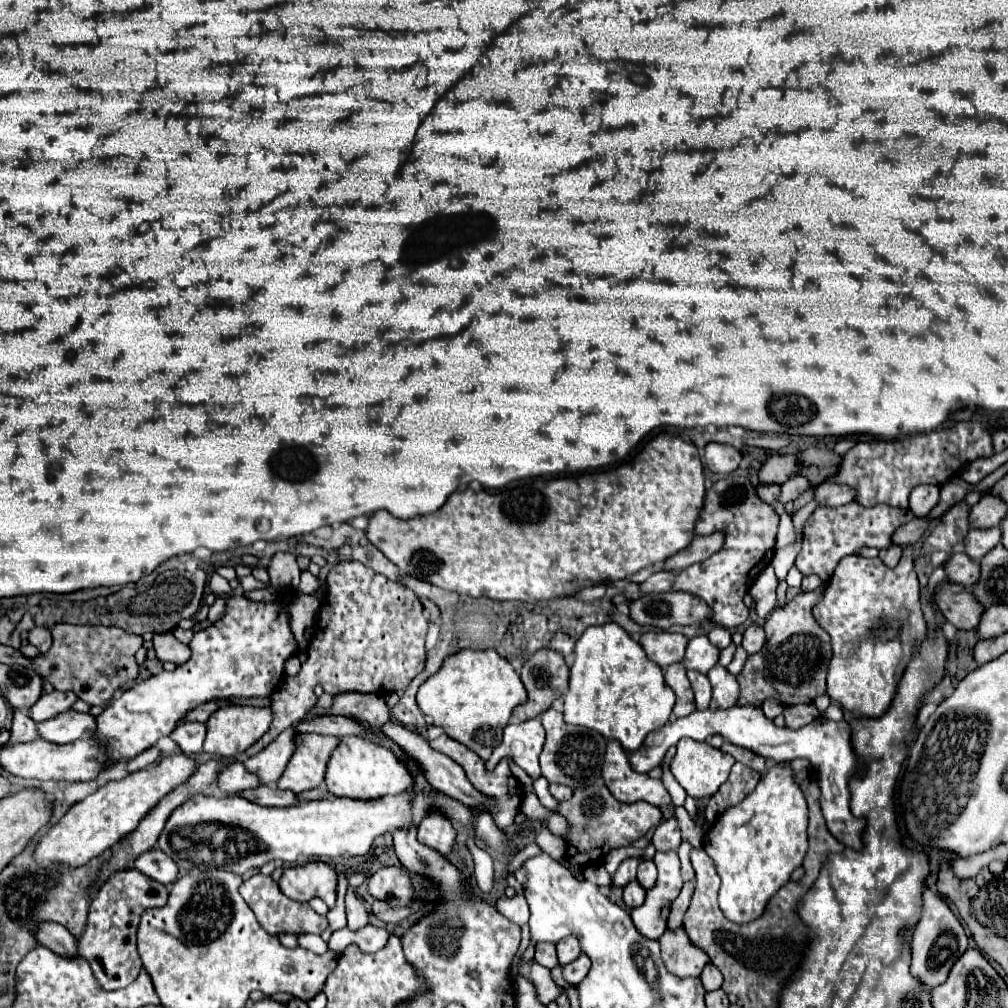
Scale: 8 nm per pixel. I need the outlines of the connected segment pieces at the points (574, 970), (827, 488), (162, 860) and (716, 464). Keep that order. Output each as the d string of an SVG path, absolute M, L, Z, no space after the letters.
M582 954L582 956L578 956L574 962L570 962L570 964L566 964L566 966L562 968L562 976L564 976L564 980L566 980L570 986L578 986L578 984L586 978L588 970L590 970L588 956Z
M824 482L816 488L816 500L822 506L842 506L848 504L856 498L856 490L852 490L852 486L848 484L840 484L840 482Z
M152 848L152 850L144 852L144 854L140 854L136 858L134 866L142 874L158 880L164 886L172 884L176 880L176 872L178 872L176 870L176 862L172 862L172 858L168 858L160 848Z
M708 444L704 452L704 466L714 474L730 474L738 468L742 454L726 444Z

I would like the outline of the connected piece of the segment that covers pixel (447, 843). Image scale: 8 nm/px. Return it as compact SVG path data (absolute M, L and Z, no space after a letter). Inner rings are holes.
M432 810L432 814L422 818L422 822L418 824L418 840L440 854L448 854L456 840L456 832L448 818Z

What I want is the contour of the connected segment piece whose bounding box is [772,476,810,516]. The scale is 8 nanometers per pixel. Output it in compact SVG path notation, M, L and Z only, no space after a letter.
M792 476L792 478L788 478L788 482L784 482L780 488L782 488L780 498L776 498L776 502L772 504L778 516L782 516L782 514L786 512L786 510L784 510L784 504L786 504L788 500L796 500L806 488L810 488L810 484L808 484L808 480L802 478L802 476L800 476L800 478L798 478L798 476Z

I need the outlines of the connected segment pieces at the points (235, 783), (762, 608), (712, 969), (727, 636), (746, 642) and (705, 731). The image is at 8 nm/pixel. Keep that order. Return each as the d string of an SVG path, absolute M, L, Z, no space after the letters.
M232 760L228 766L224 766L224 772L218 774L218 788L224 794L238 794L242 790L256 788L256 786L260 786L258 776L250 774L242 766L242 762L236 762L236 760Z
M768 566L754 582L754 586L750 588L750 596L756 604L756 614L760 618L766 618L772 610L774 610L774 604L776 604L776 586L778 586L778 580L774 576L774 568Z
M708 962L708 966L704 966L704 970L700 974L700 980L702 980L706 990L718 990L722 986L722 974L712 962Z
M716 626L716 628L708 634L708 638L710 638L710 642L712 642L714 646L718 646L720 650L726 648L726 646L732 642L732 634L730 634L730 630L720 628L720 626Z
M750 624L744 632L744 640L742 640L742 648L748 652L748 654L756 654L766 642L766 636L764 636L764 628L758 626L758 624Z
M732 706L728 710L702 710L702 712L694 712L686 718L676 718L674 722L666 722L664 728L654 730L652 734L646 736L644 746L640 746L640 750L630 754L630 766L636 772L650 772L652 768L662 764L662 758L666 754L666 750L670 746L676 746L680 742L680 738L692 738L692 740L706 740L712 734L720 734L724 736L728 742L748 748L754 754L764 756L766 760L774 760L774 762L792 762L794 758L802 756L808 758L814 774L818 778L818 784L822 788L822 796L820 796L820 806L822 806L822 814L826 818L828 830L848 848L860 850L862 848L862 830L864 830L864 820L854 818L850 812L850 792L848 792L848 778L854 776L858 772L858 760L856 754L850 746L850 726L846 720L834 722L828 720L824 716L816 718L814 722L810 722L808 726L800 728L800 730L790 730L790 728L778 728L770 718L764 716L764 712L756 706Z

